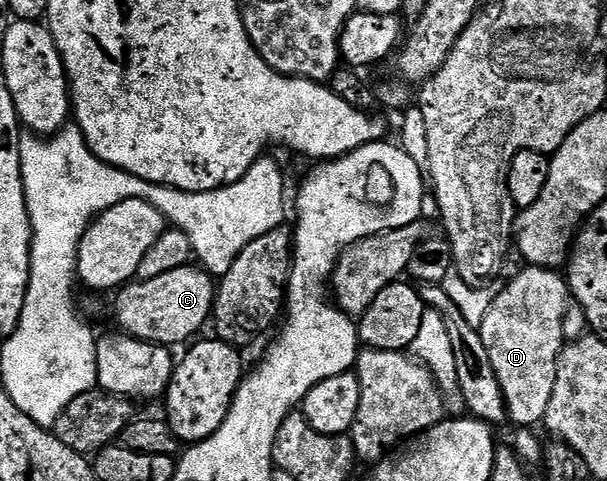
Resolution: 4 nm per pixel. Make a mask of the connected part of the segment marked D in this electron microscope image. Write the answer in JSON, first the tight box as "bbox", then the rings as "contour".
{"bbox":[479,266,570,428],"contour":[[[528,266],[499,291],[479,328],[508,405],[509,419],[516,421],[517,427],[532,428],[535,422],[543,423],[546,408],[550,408],[560,351],[566,345],[563,324],[569,305],[570,291],[563,273]]]}

